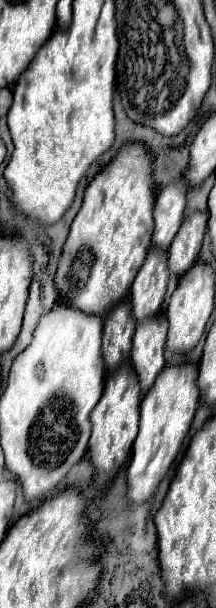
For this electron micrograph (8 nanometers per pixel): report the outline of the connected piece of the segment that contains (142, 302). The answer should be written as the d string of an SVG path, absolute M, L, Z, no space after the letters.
M149 249L143 267L139 269L131 287L131 313L137 323L155 317L165 299L169 281L167 253Z

